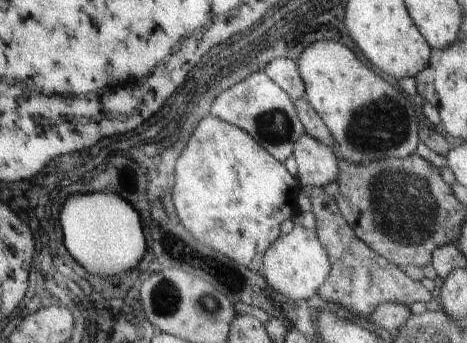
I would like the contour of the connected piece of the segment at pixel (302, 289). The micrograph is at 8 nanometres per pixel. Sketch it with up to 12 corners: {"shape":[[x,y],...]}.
{"shape":[[294,225],[262,255],[261,275],[307,299],[329,262],[314,231]]}

